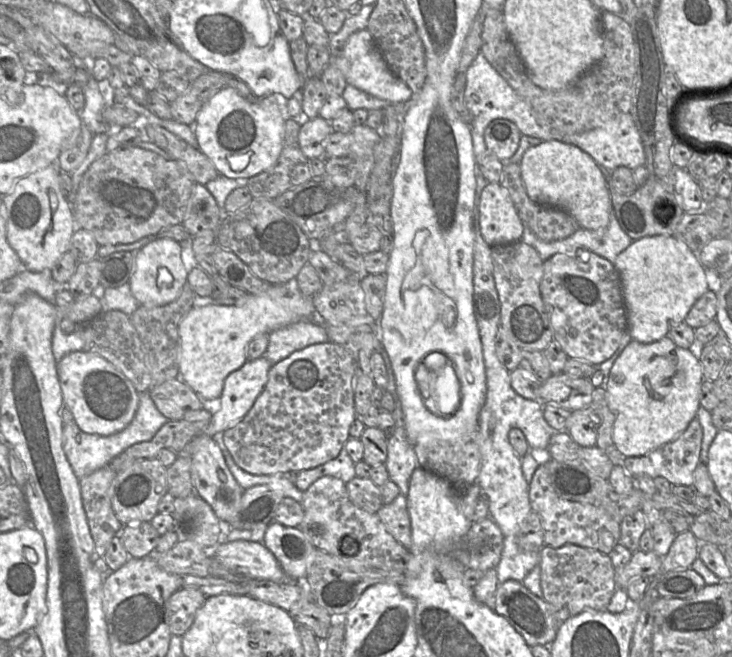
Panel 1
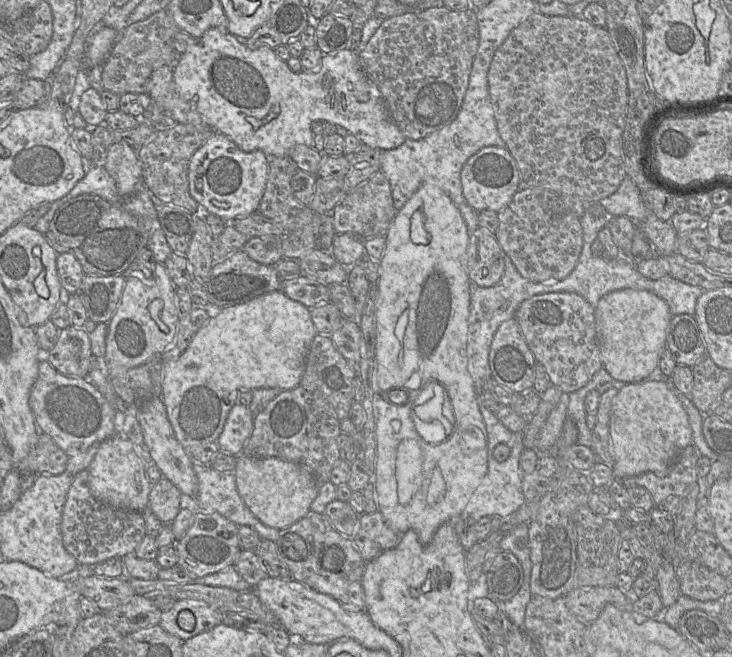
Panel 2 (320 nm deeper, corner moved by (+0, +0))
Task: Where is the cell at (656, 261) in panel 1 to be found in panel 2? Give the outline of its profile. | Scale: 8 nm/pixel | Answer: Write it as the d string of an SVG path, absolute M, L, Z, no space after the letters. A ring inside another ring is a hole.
M622 289L602 296L594 309L602 367L617 381L646 380L657 367L661 351L666 348L666 334L672 317L667 303L646 290Z

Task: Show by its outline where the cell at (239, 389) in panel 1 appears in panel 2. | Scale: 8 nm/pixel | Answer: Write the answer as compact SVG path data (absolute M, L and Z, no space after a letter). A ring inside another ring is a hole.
M236 403L217 439L220 450L233 456L241 454L253 431L254 417L249 406Z

